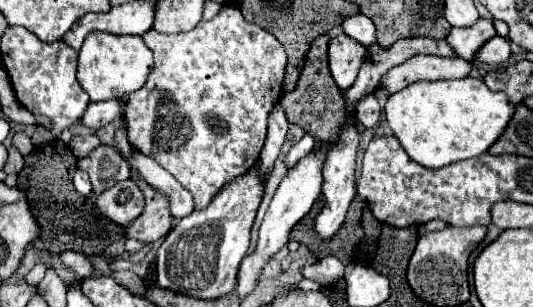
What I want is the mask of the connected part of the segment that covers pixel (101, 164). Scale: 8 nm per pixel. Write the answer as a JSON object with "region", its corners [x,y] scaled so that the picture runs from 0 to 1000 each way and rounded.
{"region":[[[186,472],[167,511],[148,518],[144,544],[167,564],[178,635],[193,629],[197,616],[212,609],[220,590],[231,590],[246,570],[238,524],[220,492],[197,472]]]}

